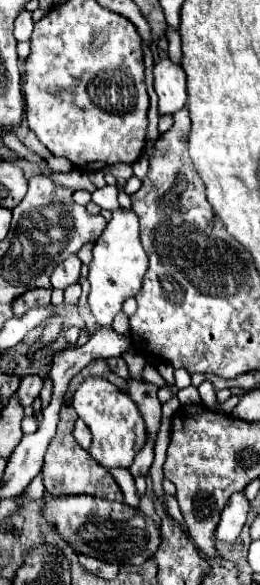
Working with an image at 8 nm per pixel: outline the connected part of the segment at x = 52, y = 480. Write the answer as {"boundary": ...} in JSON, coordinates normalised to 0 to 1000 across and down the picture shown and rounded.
{"boundary":[[[242,696],[227,706],[227,726],[212,750],[188,757],[173,774],[173,791],[158,802],[165,829],[196,846],[358,846],[412,856],[473,856],[473,843],[442,819],[419,812],[404,798],[388,798],[350,778],[288,754],[281,730],[296,720],[296,706],[273,696]]]}

